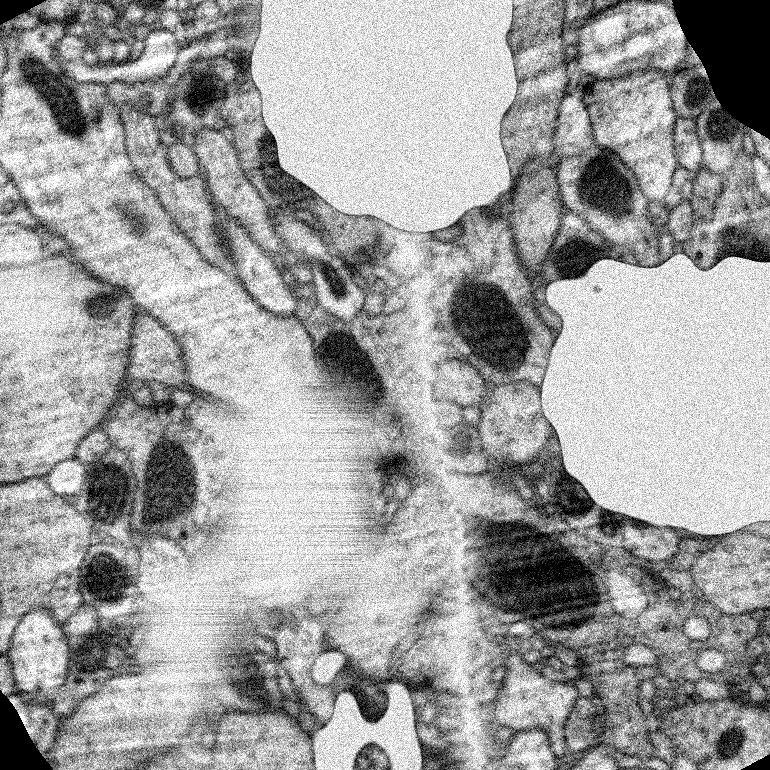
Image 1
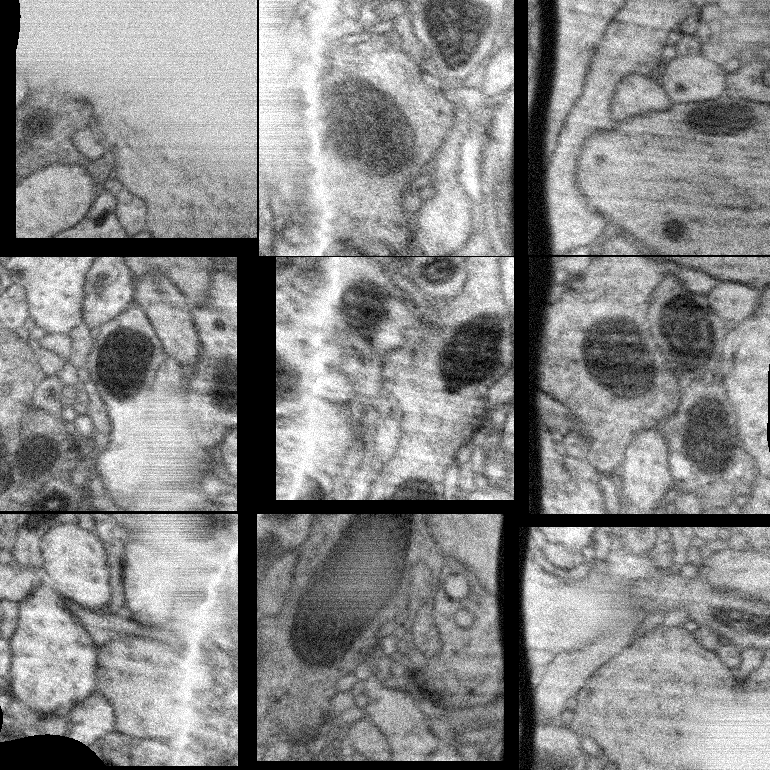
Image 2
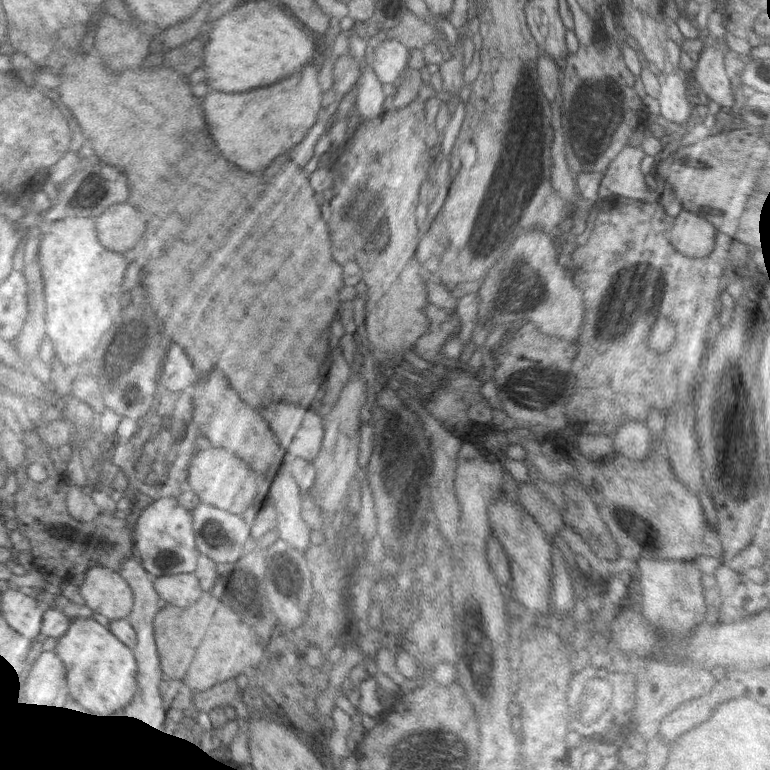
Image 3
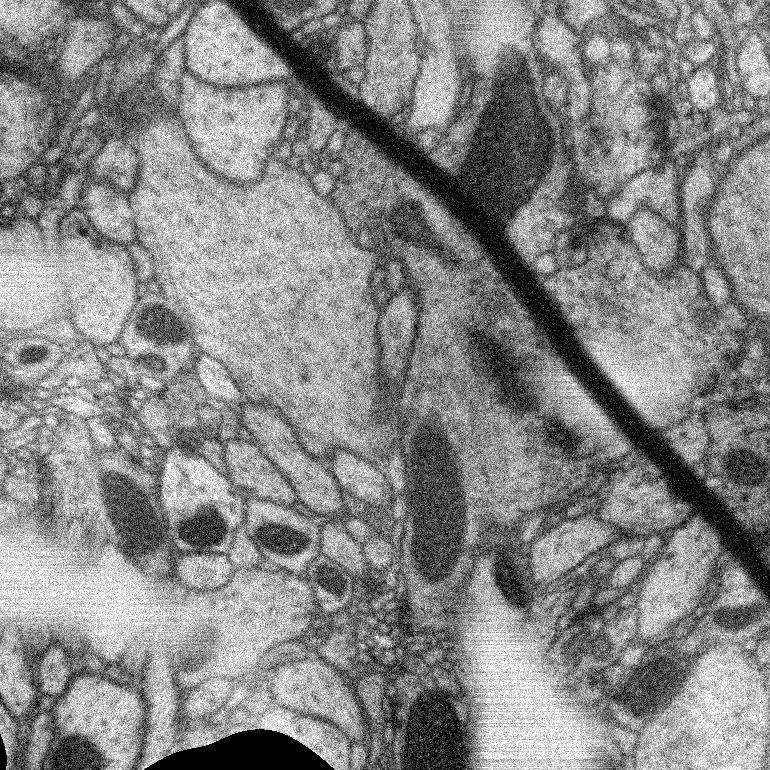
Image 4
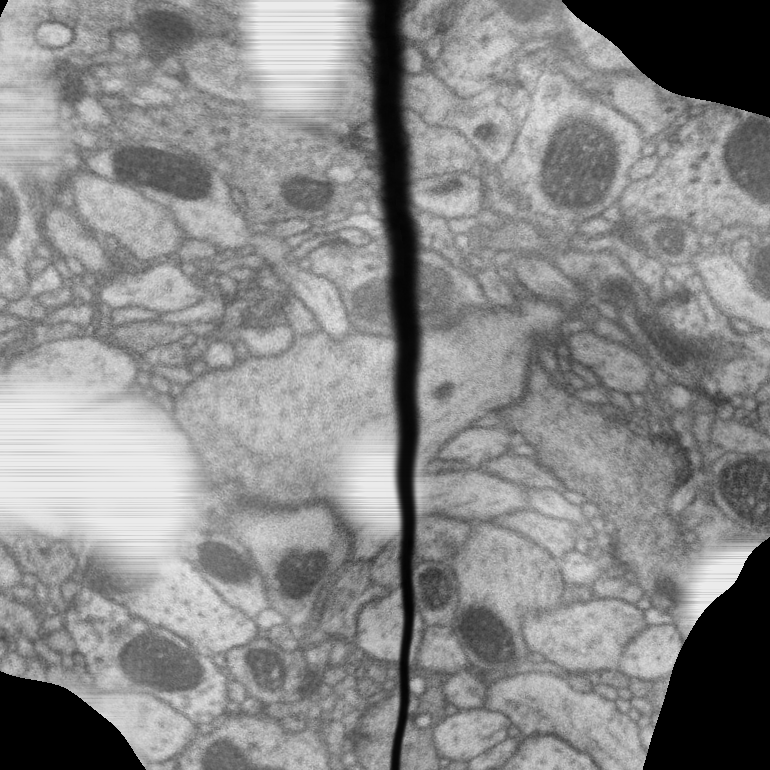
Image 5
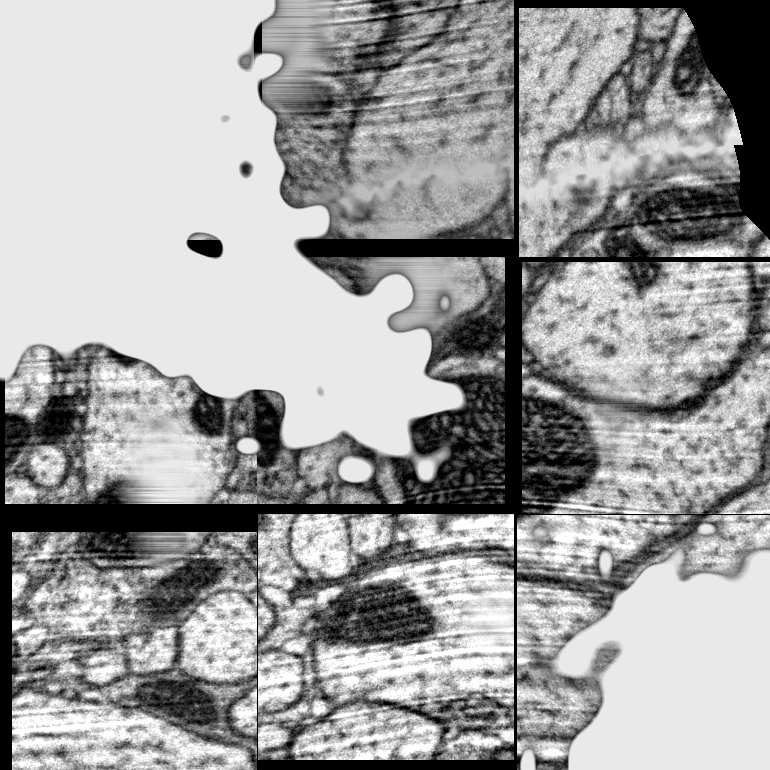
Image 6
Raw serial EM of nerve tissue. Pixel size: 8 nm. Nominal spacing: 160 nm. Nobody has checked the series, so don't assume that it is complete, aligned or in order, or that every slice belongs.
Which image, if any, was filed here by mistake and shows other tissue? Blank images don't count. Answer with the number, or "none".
6

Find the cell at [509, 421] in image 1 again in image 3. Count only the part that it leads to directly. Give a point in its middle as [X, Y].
[217, 478]

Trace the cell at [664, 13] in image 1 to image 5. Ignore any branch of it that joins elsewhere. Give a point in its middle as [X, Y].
[153, 729]

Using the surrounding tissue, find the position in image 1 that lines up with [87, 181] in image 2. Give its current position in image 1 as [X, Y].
[602, 46]

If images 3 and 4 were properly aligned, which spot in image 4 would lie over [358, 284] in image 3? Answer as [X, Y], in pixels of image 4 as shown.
[378, 259]

